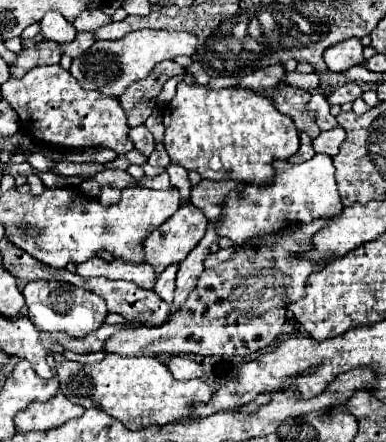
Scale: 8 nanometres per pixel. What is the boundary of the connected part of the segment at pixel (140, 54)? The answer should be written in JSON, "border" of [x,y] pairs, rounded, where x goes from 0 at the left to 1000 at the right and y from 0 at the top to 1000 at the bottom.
{"border":[[[360,66],[329,75],[308,93],[246,93],[241,106],[231,106],[215,124],[189,133],[189,147],[179,156],[184,170],[210,188],[210,197],[251,201],[272,215],[308,219],[319,206],[360,183],[376,179],[391,156],[427,133],[453,133],[464,124],[500,124],[510,102],[510,84],[495,75],[443,75],[443,70],[396,70],[396,66]]]}

